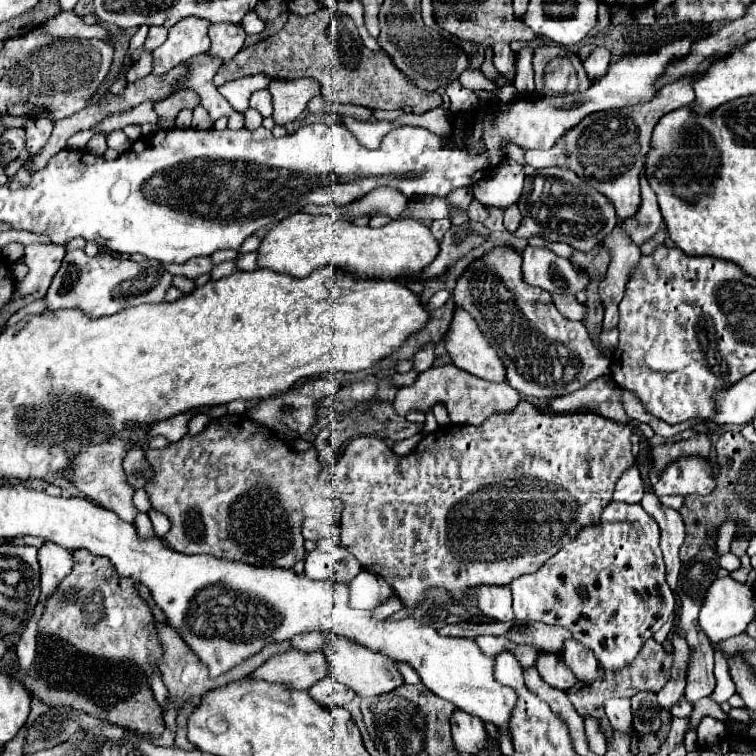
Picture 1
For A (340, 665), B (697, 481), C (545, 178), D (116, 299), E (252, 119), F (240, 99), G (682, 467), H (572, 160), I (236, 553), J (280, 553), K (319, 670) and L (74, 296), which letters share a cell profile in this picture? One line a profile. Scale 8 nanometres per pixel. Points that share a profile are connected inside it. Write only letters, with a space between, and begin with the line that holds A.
A
B G
C
D L
E
F
H
I J
K

